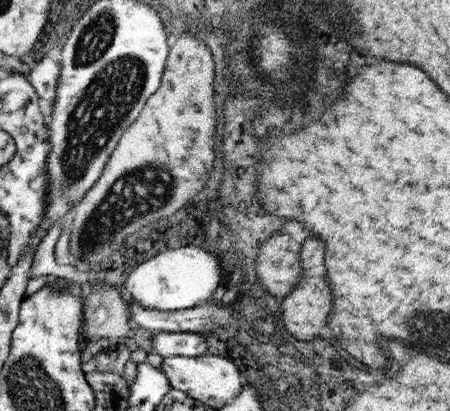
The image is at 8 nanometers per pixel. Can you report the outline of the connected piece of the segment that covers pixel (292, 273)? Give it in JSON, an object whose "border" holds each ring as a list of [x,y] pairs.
{"border":[[[278,231],[260,247],[256,259],[258,279],[275,297],[290,294],[293,286],[303,278],[300,250],[302,244]]]}

